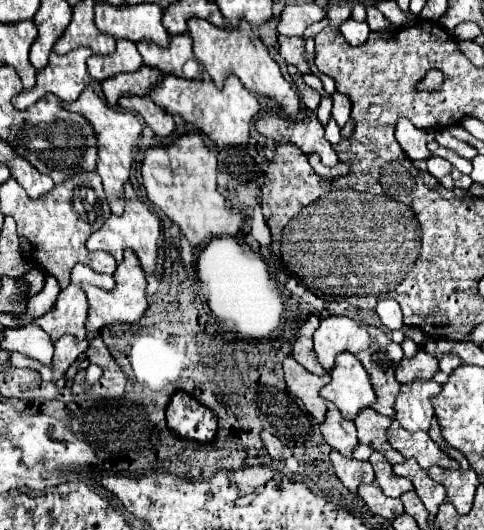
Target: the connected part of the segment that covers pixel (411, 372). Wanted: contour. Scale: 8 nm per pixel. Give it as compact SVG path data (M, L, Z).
M419 348L419 352L413 358L403 358L401 364L395 370L395 378L405 384L405 382L413 382L417 378L421 380L429 380L433 378L433 374L439 370L439 362L435 356L427 354L423 348Z

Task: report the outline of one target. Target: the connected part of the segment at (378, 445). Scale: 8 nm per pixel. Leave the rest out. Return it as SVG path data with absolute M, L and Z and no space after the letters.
M365 408L355 418L357 436L359 436L361 444L367 444L373 450L381 452L389 464L401 464L401 462L405 462L405 458L387 444L387 436L385 436L385 430L391 426L391 422L393 422L393 418L381 416L375 410Z

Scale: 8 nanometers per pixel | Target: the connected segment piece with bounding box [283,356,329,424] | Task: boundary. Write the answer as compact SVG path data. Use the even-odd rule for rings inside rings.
M287 356L283 360L283 370L285 370L285 382L287 388L303 400L307 412L311 416L315 416L315 420L321 424L325 420L325 412L327 412L327 400L319 396L319 390L329 382L329 374L325 376L315 376L311 372L307 372L301 364L297 364L297 360L293 360L293 356Z

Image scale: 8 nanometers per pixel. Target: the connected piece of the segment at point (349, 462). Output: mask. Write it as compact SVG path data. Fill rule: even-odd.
M331 452L331 462L333 462L337 478L345 484L345 488L349 492L357 492L357 486L361 482L371 484L375 480L373 468L371 468L369 462L361 462L361 460L355 460L355 458L345 458L339 452Z

